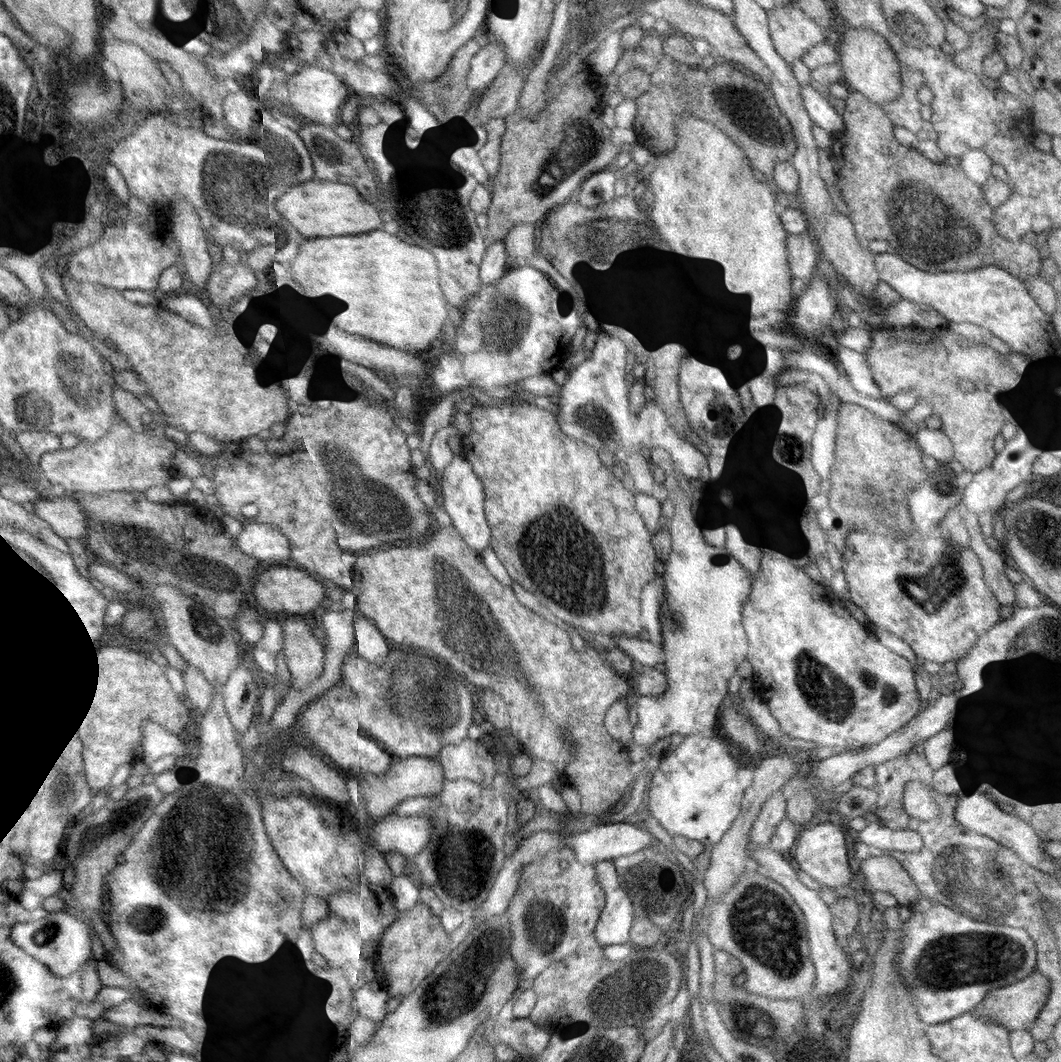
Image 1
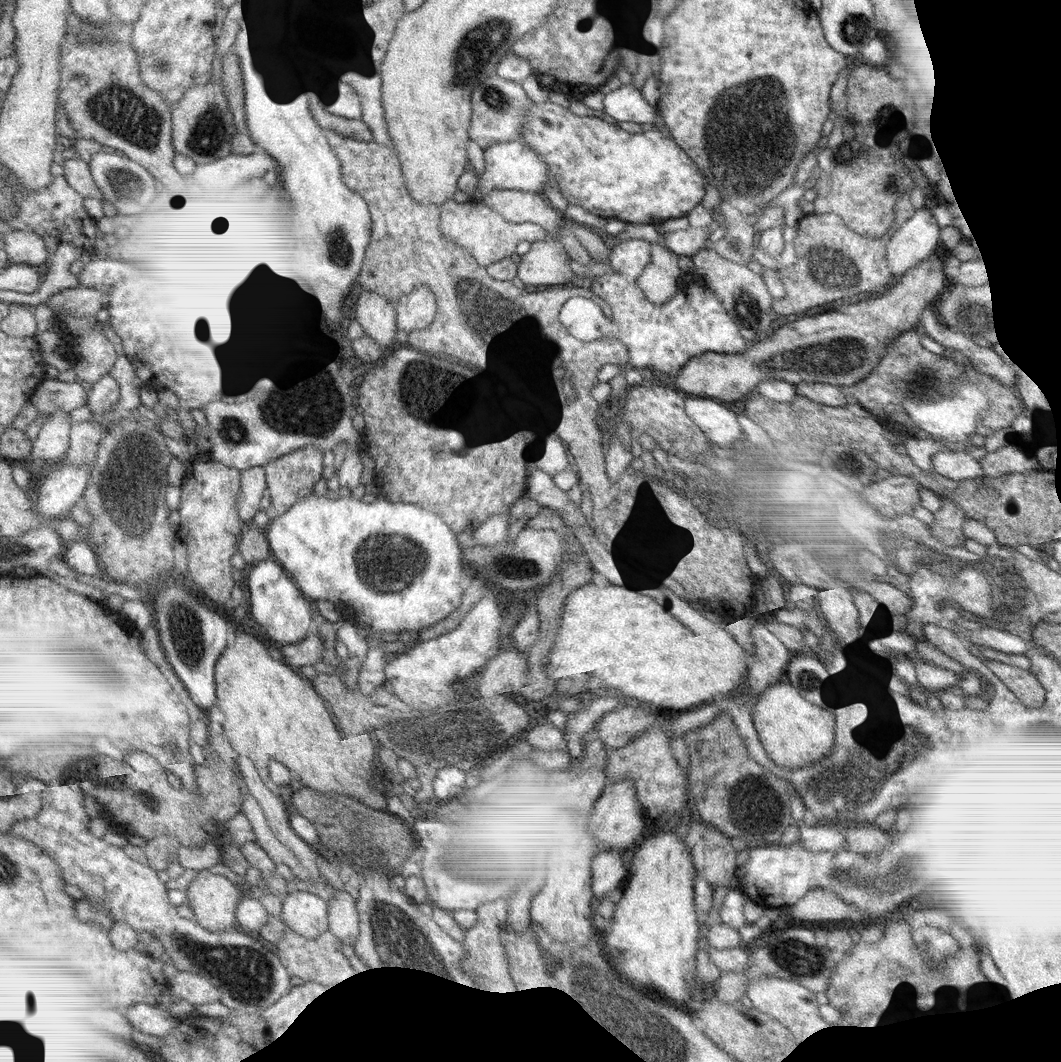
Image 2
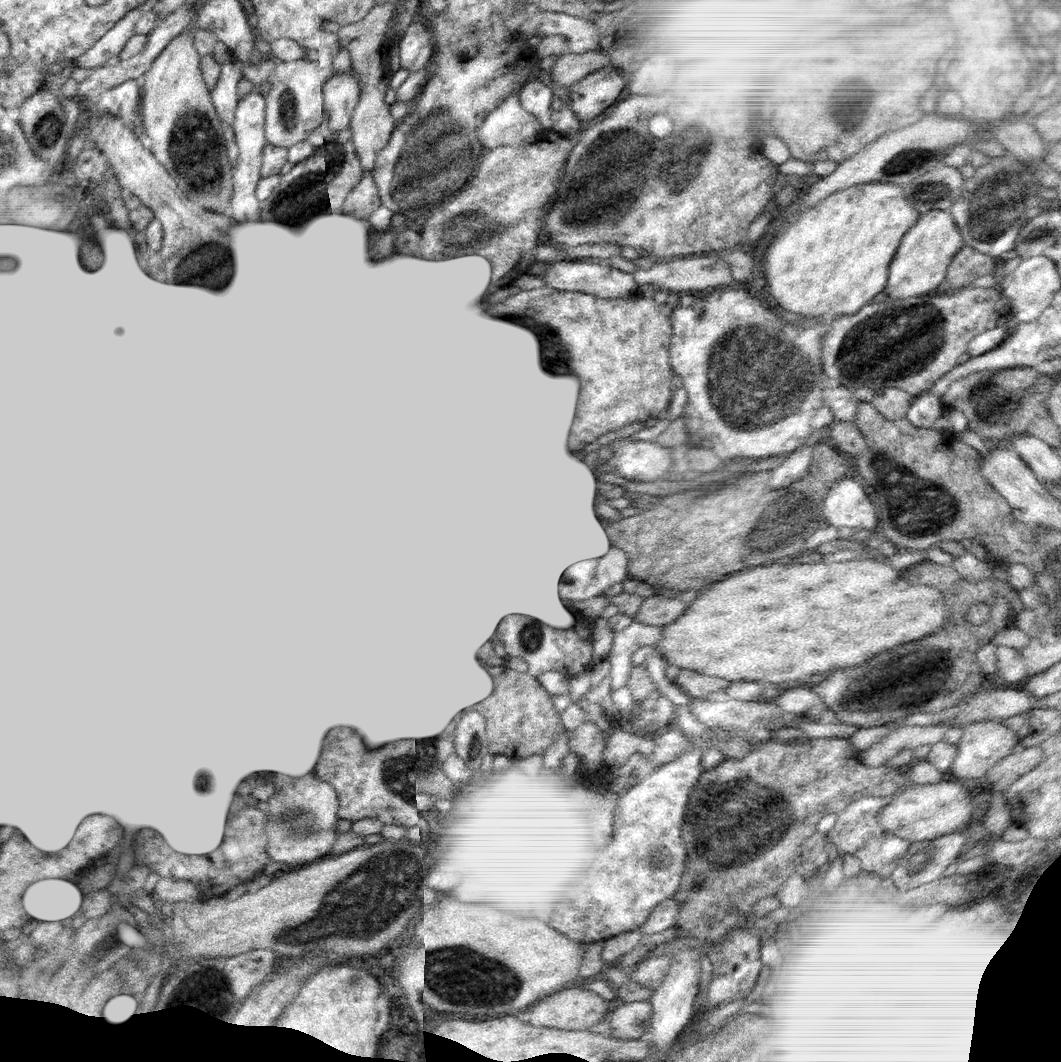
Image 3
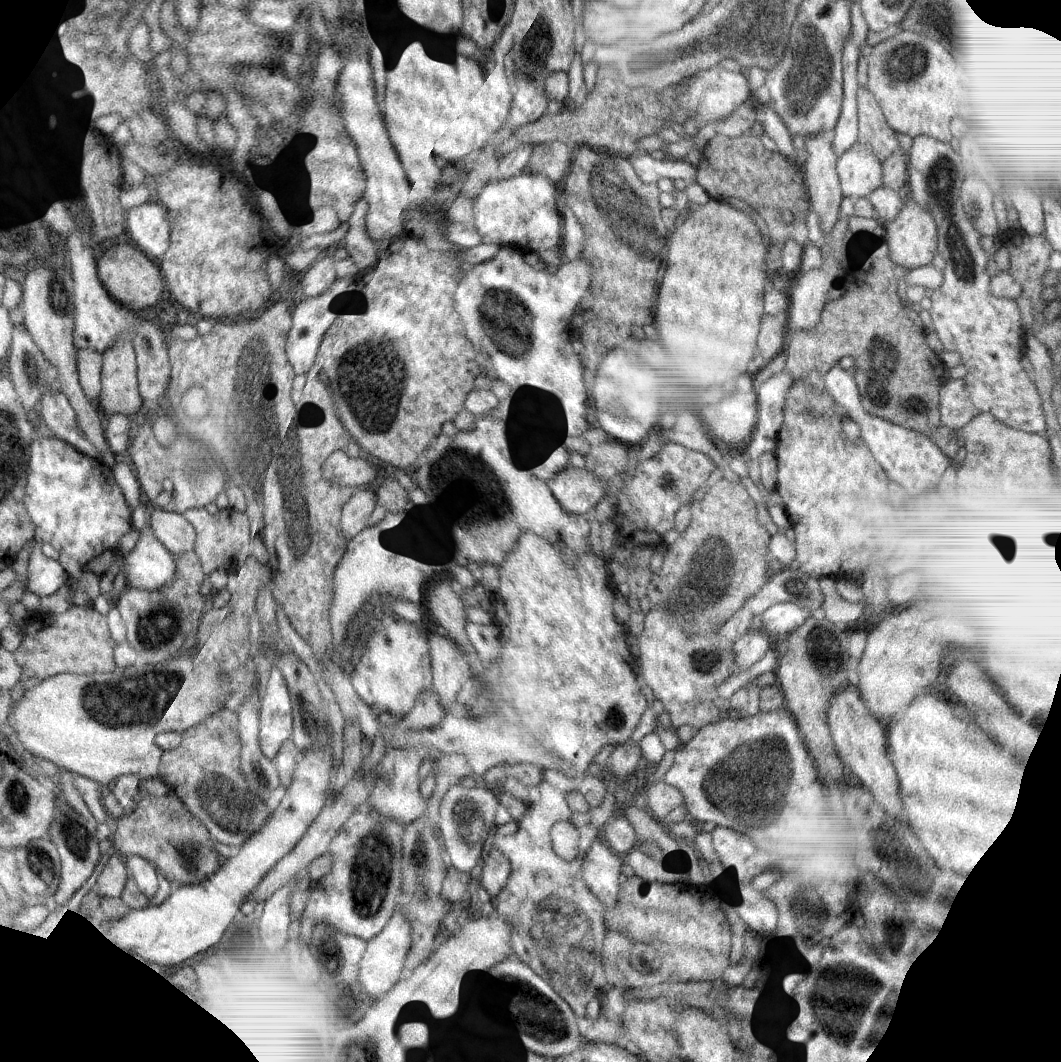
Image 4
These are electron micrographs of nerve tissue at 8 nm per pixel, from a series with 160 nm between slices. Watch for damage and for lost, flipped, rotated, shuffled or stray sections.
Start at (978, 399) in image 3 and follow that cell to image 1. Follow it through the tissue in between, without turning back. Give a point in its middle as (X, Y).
(446, 96)

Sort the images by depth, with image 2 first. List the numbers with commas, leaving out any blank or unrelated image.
2, 4, 1, 3

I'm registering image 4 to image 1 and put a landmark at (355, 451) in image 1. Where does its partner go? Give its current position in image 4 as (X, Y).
(267, 219)

